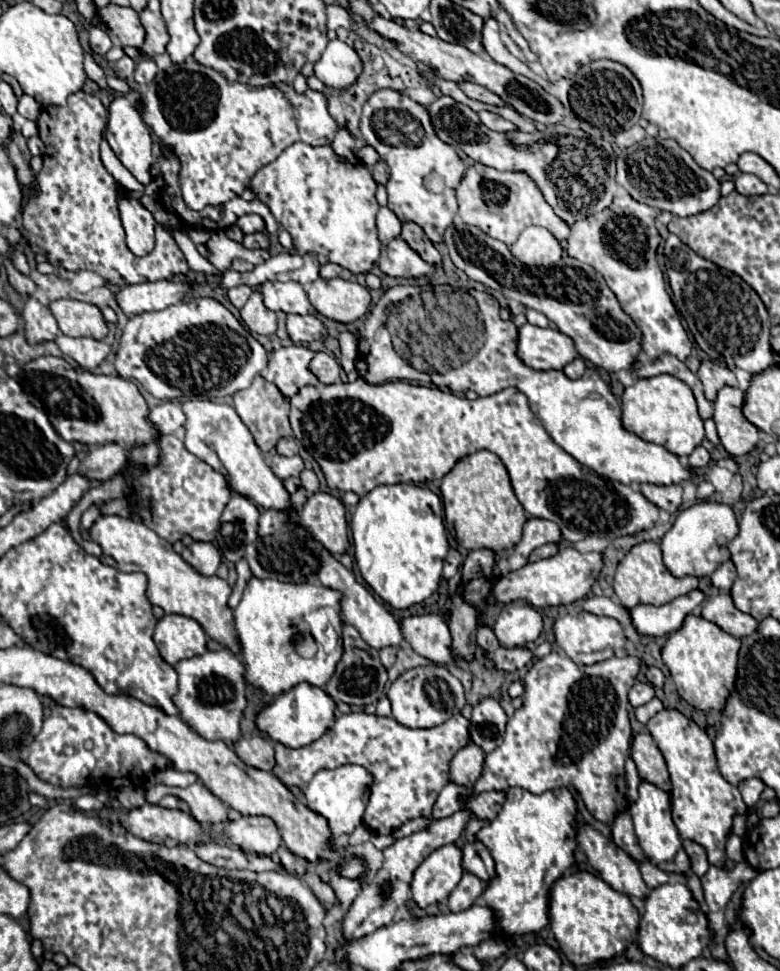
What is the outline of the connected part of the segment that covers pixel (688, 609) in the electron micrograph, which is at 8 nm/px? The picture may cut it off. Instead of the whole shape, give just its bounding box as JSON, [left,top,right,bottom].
[628,591,704,637]

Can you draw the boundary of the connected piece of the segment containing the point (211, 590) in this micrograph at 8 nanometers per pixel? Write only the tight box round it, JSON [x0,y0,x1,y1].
[88,515,240,653]

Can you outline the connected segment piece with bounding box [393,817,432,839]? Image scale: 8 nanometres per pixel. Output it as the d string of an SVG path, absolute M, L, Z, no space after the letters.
M420 817L420 819L414 819L412 821L408 821L396 831L394 831L393 835L397 839L410 836L413 833L418 831L422 831L422 829L426 829L426 825L430 825L432 821L430 819L426 819L426 817Z

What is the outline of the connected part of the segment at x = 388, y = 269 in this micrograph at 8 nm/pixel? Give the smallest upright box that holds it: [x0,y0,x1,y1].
[378,239,434,277]

